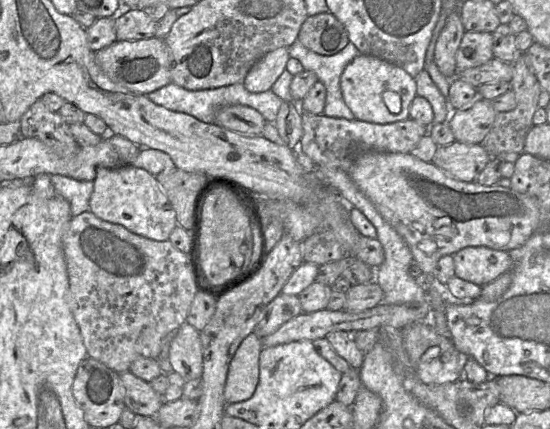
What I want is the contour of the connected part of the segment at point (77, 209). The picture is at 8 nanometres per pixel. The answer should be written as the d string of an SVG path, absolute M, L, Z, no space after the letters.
M50 175L50 177L56 194L69 202L72 217L89 211L93 181L78 181L62 175Z

